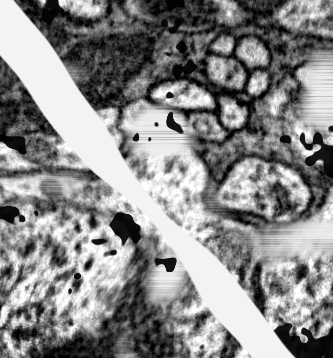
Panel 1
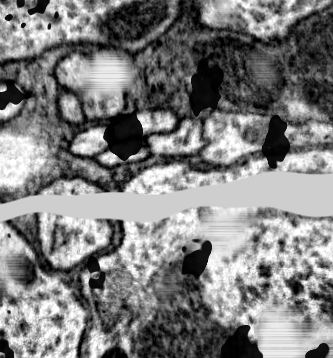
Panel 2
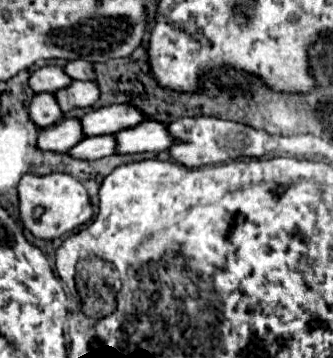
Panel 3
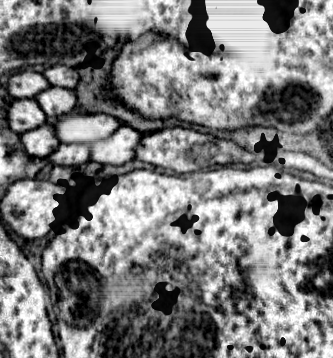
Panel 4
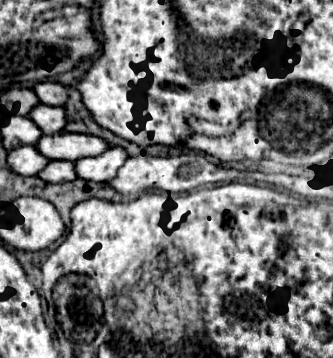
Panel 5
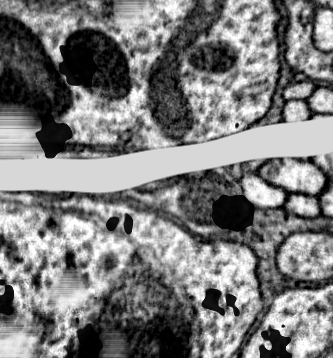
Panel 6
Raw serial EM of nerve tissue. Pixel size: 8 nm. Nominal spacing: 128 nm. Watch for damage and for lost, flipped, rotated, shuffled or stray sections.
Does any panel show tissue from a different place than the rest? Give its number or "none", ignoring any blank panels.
none

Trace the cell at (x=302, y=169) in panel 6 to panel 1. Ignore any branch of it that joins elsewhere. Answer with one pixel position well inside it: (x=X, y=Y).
(x=182, y=95)

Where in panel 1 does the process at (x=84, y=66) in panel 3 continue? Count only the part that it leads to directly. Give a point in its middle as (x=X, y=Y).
(x=225, y=44)

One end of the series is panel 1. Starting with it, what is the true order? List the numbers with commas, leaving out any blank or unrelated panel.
1, 2, 3, 4, 5, 6

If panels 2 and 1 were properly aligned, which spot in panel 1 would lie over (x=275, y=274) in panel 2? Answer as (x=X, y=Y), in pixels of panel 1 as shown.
(x=47, y=271)

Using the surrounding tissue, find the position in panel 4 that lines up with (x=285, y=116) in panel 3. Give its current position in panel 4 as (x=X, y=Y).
(x=277, y=122)

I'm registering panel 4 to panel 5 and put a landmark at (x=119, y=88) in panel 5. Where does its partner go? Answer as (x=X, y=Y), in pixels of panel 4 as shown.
(x=115, y=75)

